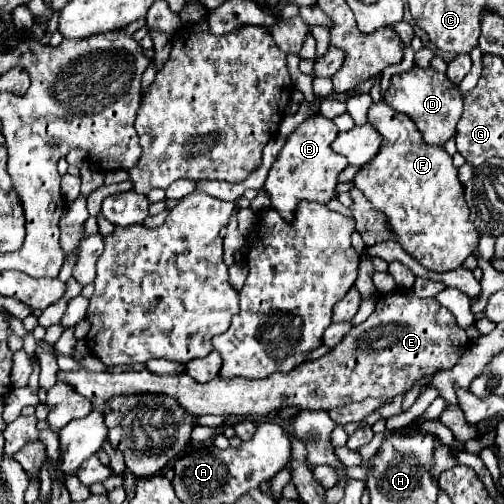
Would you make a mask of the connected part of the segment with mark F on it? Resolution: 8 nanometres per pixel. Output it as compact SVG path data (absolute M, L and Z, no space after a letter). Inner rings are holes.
M380 101L368 109L368 123L382 135L376 157L358 169L354 185L366 195L372 207L386 215L388 225L406 253L422 267L448 273L458 269L474 253L480 233L472 227L464 187L452 157L440 145L428 145L410 117Z

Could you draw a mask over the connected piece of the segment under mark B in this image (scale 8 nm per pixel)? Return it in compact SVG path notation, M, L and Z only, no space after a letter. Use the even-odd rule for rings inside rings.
M322 115L308 117L288 139L282 147L280 155L276 157L268 179L264 183L266 191L272 197L272 207L282 213L282 217L290 219L294 215L294 209L300 199L310 199L318 203L328 203L332 197L336 197L336 177L338 173L348 165L346 157L340 157L330 149L330 143L338 135L338 129L332 119L326 119Z

